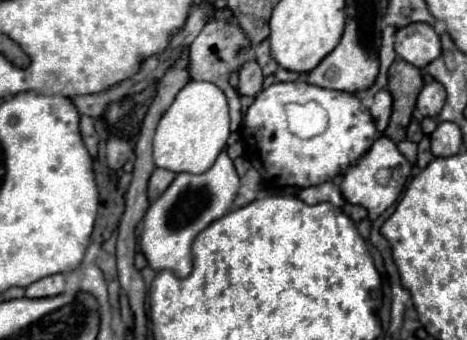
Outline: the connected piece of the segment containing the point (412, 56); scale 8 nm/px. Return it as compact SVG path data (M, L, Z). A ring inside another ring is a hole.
M409 23L395 35L395 53L415 67L425 67L441 55L441 41L431 25Z

